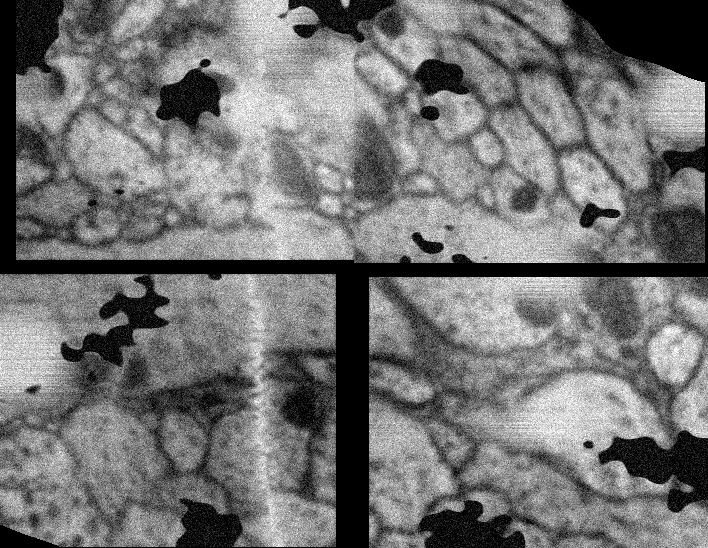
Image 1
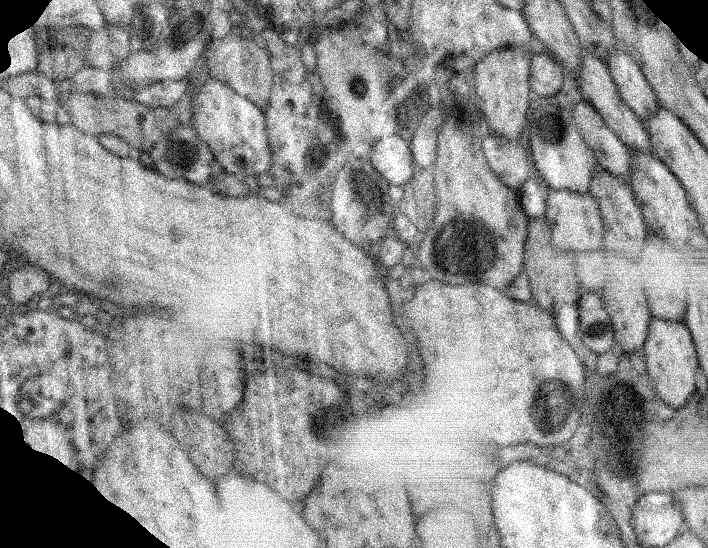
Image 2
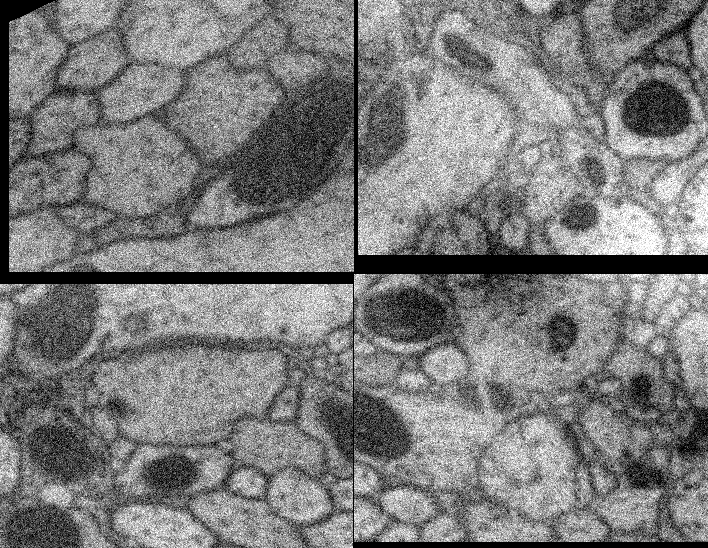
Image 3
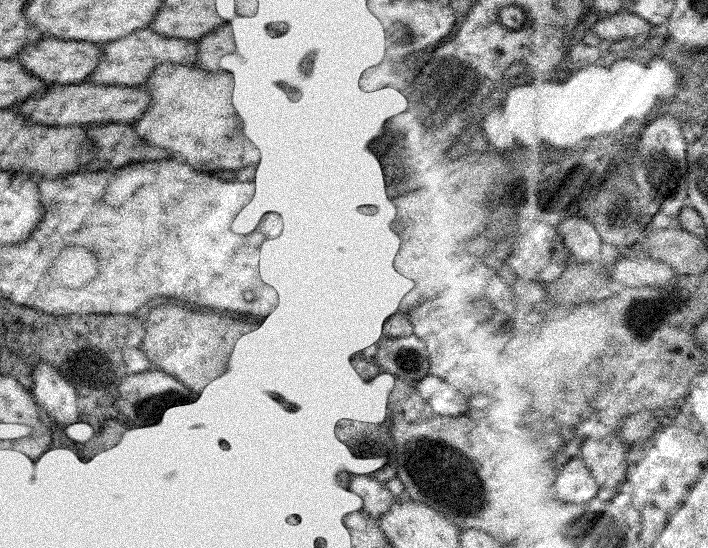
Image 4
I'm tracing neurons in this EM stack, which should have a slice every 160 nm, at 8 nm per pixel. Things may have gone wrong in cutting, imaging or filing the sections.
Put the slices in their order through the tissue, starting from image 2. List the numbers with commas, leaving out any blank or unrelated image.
2, 1, 3, 4

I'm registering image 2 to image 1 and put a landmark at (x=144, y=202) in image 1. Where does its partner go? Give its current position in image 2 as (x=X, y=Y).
(x=237, y=163)

